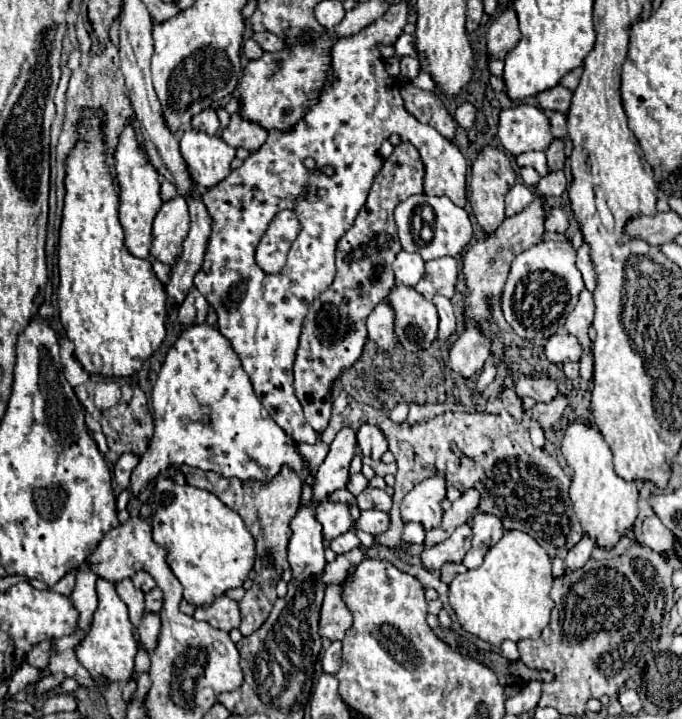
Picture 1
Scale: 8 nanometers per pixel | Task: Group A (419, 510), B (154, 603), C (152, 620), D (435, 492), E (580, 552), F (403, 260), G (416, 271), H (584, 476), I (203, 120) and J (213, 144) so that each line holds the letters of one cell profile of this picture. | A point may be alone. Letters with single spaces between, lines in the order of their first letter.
A D
B
C
E
F G
H
I
J

